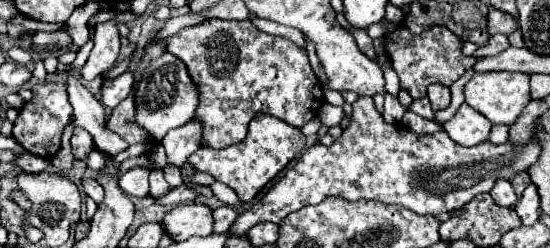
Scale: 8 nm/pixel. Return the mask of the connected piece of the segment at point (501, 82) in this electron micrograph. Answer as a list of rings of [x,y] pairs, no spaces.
[[[474,73],[464,85],[464,101],[492,123],[512,125],[530,103],[530,75],[526,73]]]

